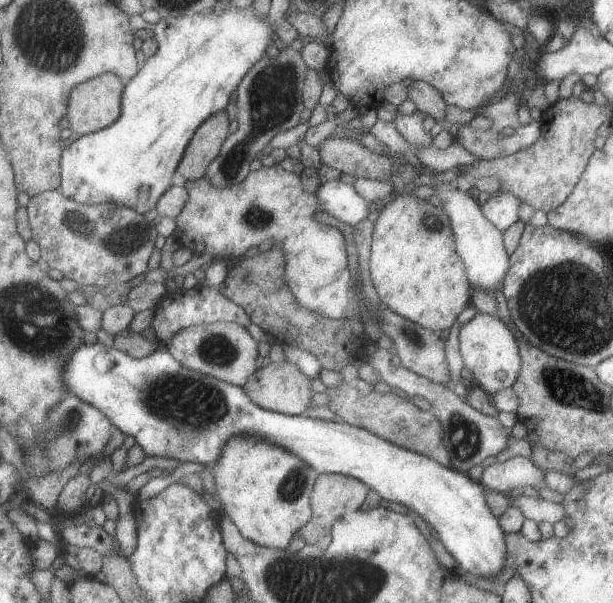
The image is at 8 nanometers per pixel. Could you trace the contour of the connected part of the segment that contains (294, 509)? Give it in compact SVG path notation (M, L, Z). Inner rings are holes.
M248 434L232 438L211 468L222 512L254 543L286 550L292 537L310 521L310 498L318 473L296 454Z

